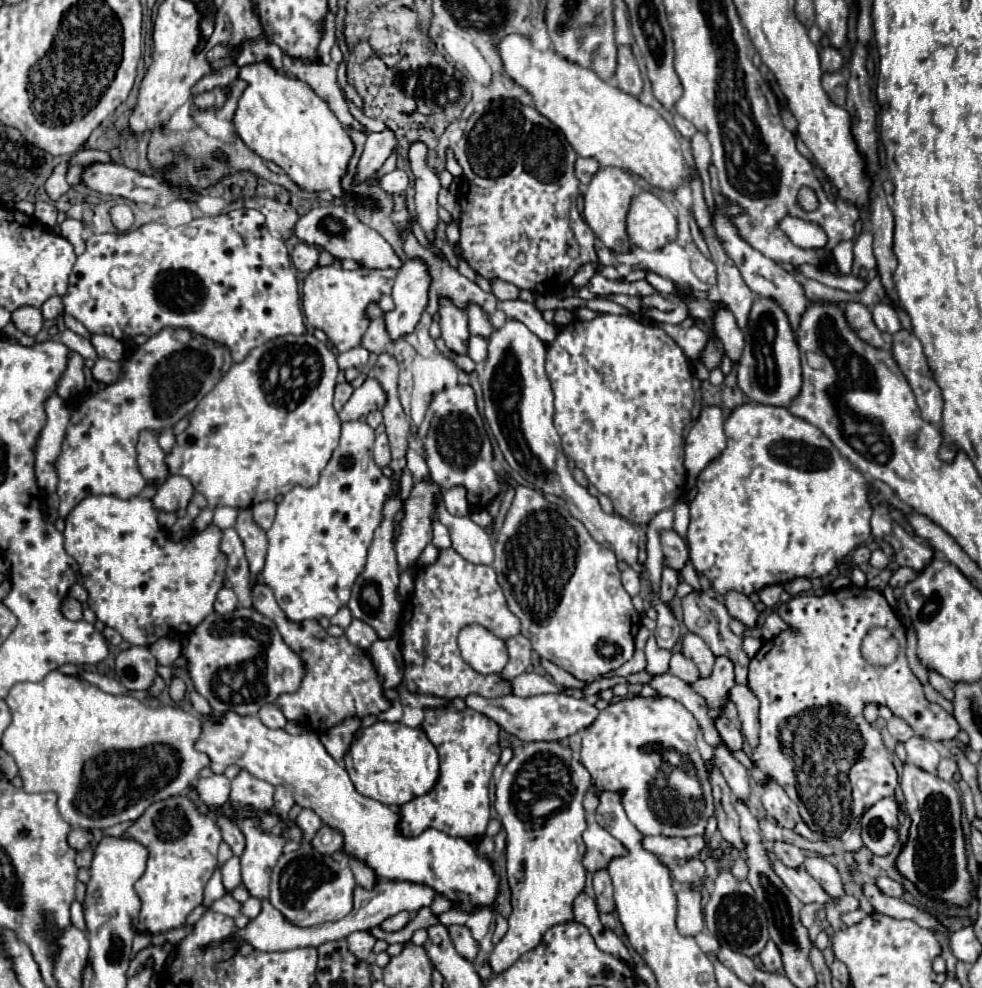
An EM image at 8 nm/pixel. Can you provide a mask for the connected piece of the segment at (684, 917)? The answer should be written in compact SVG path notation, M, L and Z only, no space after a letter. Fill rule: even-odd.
M685 886L677 892L677 928L683 936L697 936L703 930L701 892L693 886Z

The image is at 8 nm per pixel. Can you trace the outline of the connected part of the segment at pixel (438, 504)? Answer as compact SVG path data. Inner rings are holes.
M441 494L435 496L435 514L449 528L455 552L459 552L471 564L483 564L483 566L493 564L491 538L481 526L477 526L471 518L449 516L449 512L443 506Z

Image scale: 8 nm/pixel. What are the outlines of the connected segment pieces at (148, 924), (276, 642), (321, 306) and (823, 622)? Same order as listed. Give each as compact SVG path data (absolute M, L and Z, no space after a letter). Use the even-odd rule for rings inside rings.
M173 796L153 802L143 816L125 830L123 838L139 842L149 852L147 870L135 882L141 910L133 922L133 930L155 936L179 928L187 914L203 902L203 888L217 866L217 848L221 844L217 822L211 814L201 814L191 798Z
M237 608L231 614L209 614L189 634L189 642L183 648L183 656L187 658L187 670L195 690L211 704L211 708L217 712L235 712L239 716L257 714L261 706L271 704L279 694L295 692L305 674L299 656L289 650L289 646L281 640L281 634L277 632L275 624L253 608Z
M337 266L313 268L303 282L303 312L307 322L313 328L321 328L327 338L337 346L339 352L359 346L369 320L365 318L365 308L369 302L379 302L383 294L389 294L393 288L397 272L393 268L385 270L343 270Z
M849 584L845 588L827 592L823 596L795 596L779 606L783 622L797 628L795 634L781 632L775 640L763 642L757 652L757 662L749 664L749 688L759 698L759 744L751 754L761 772L769 774L781 784L793 802L797 802L803 822L835 850L857 852L861 842L861 816L863 812L885 796L893 796L897 788L897 770L887 754L881 732L863 718L867 704L887 706L893 714L907 720L915 734L933 742L953 740L959 734L959 724L939 704L927 702L919 678L911 672L905 656L905 632L901 620L895 616L885 596L869 586ZM871 628L895 628L899 634L899 656L887 666L873 666L861 654L861 642Z

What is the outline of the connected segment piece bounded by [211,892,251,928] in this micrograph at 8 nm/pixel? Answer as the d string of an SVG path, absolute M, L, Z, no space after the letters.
M227 892L223 898L215 900L211 908L213 908L215 912L221 912L221 914L231 916L239 928L245 928L245 926L251 922L251 918L247 918L247 916L241 912L241 902L237 902L237 900L231 896L231 892Z

